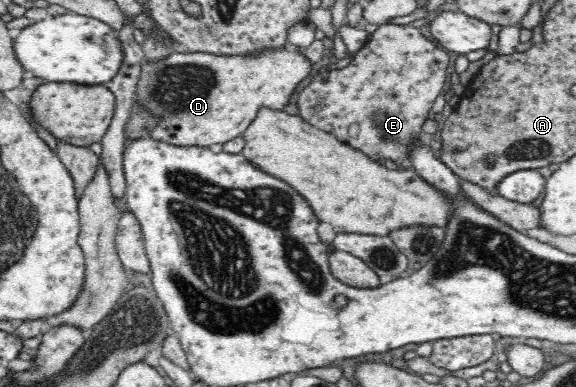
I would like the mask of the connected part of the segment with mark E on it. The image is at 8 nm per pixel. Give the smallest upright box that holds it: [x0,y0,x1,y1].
[299,24,449,165]

